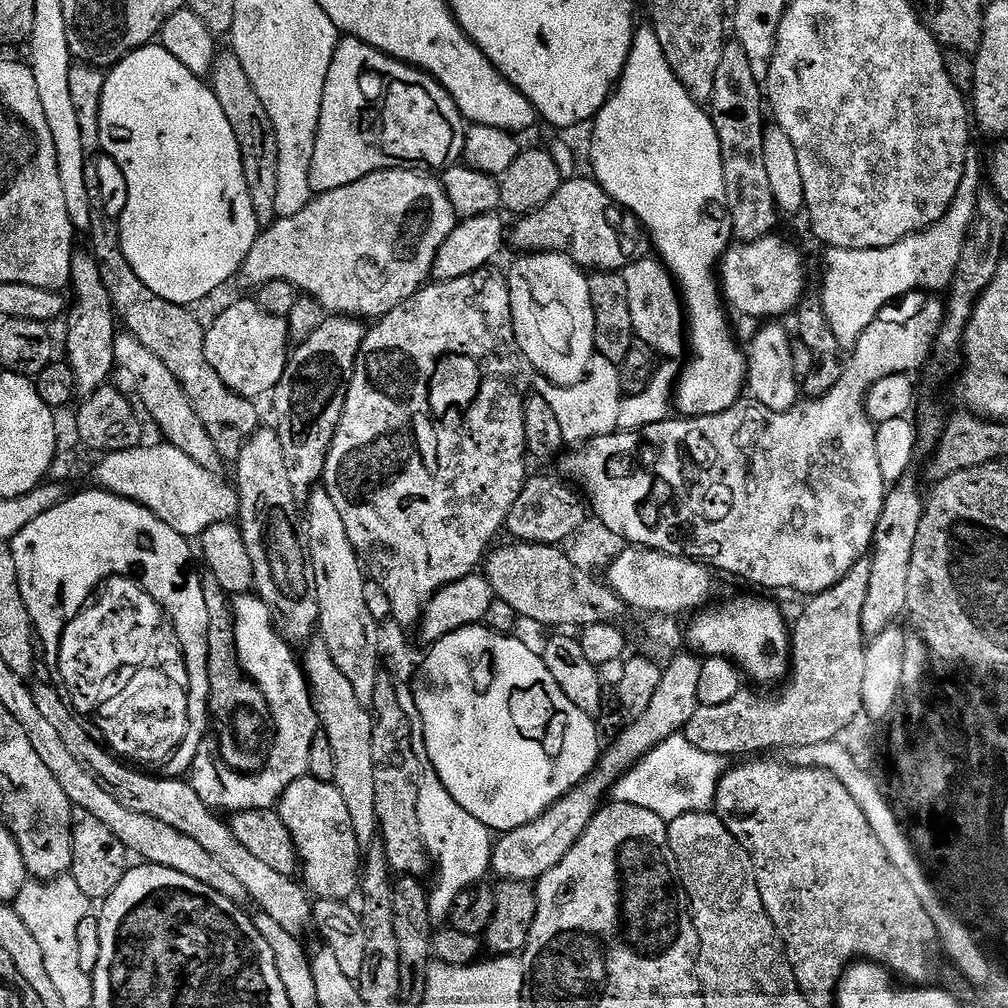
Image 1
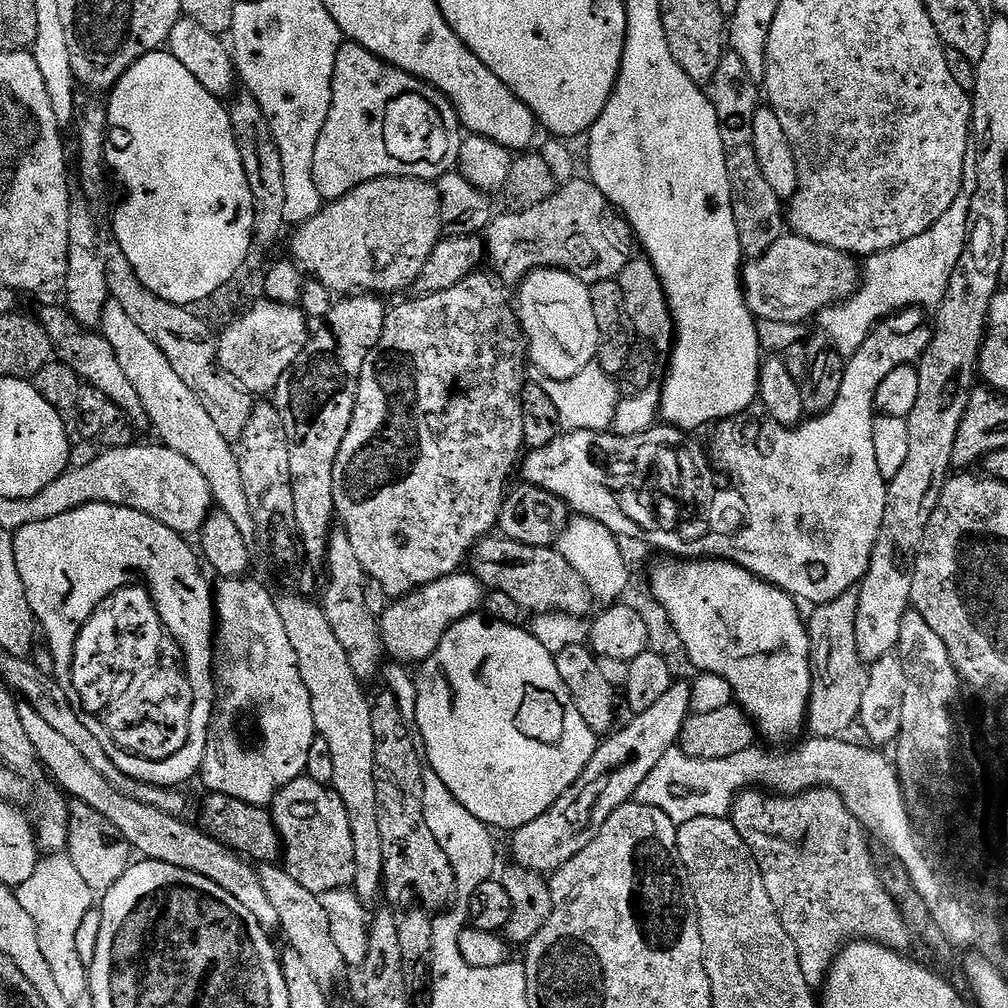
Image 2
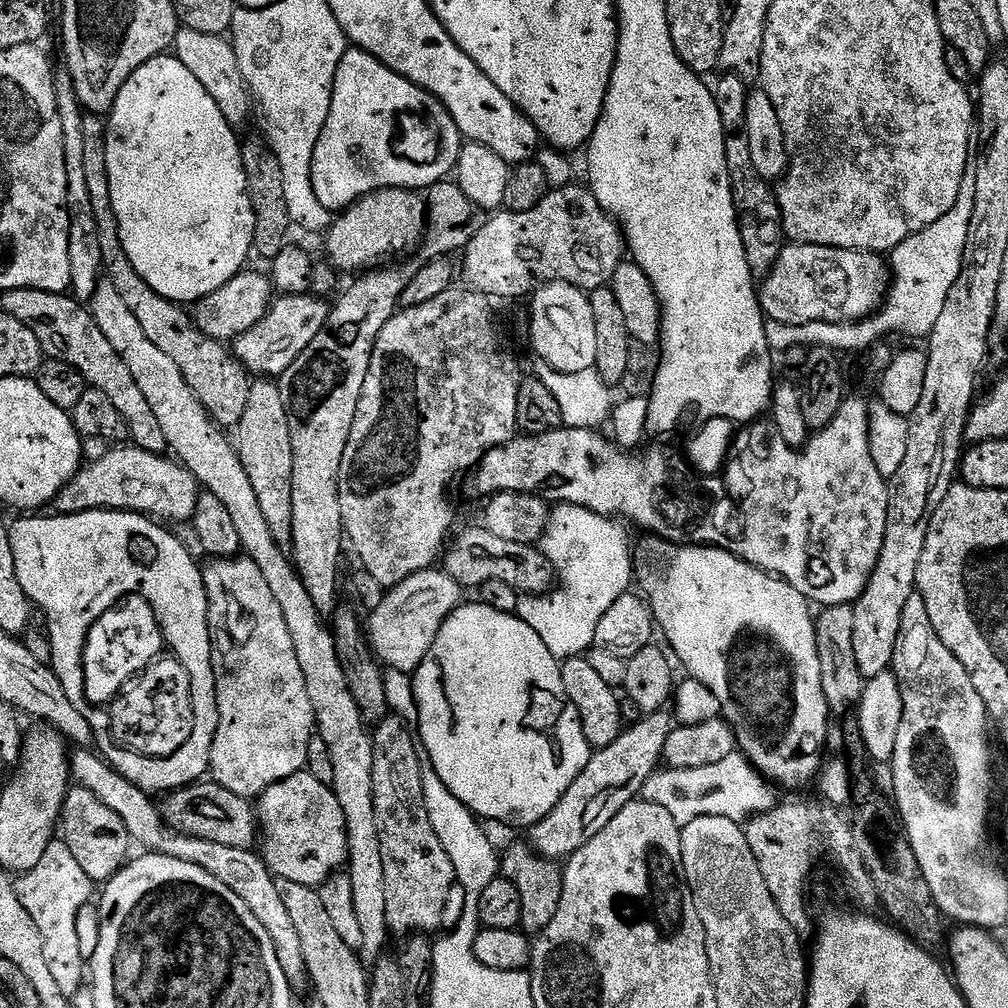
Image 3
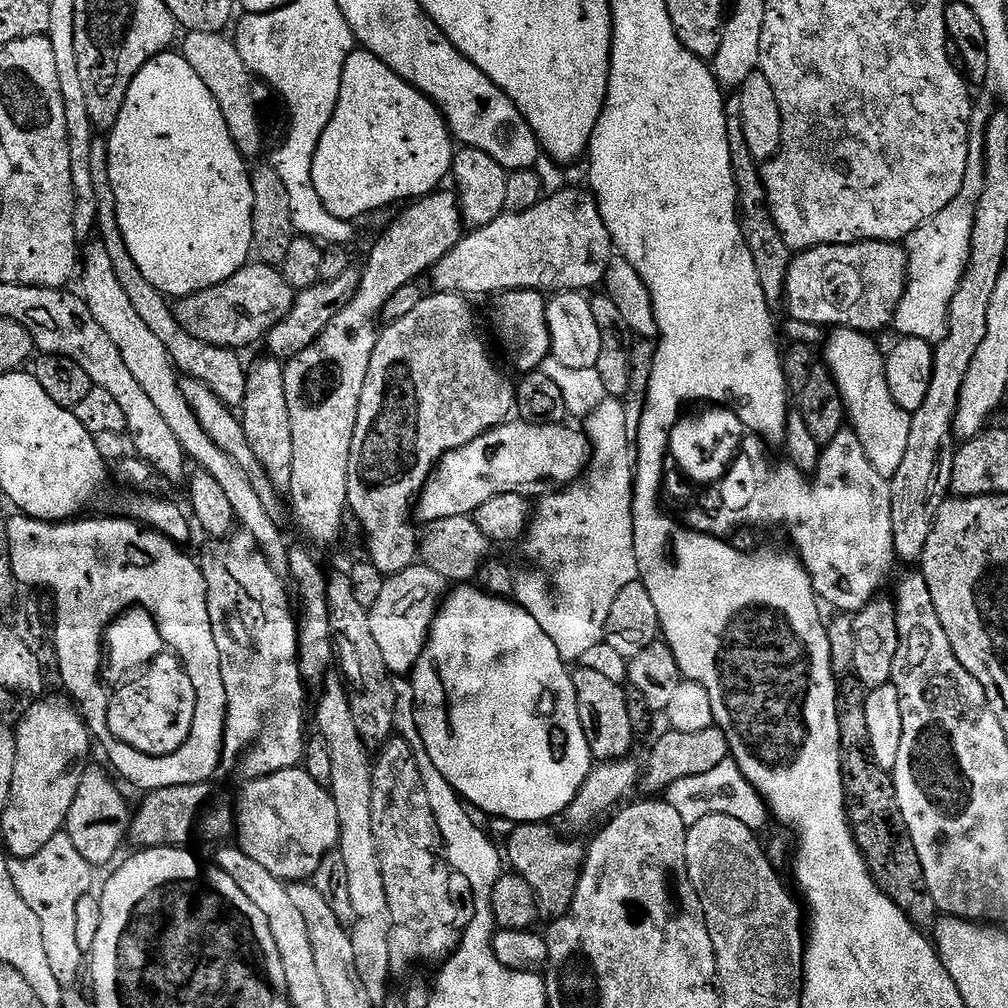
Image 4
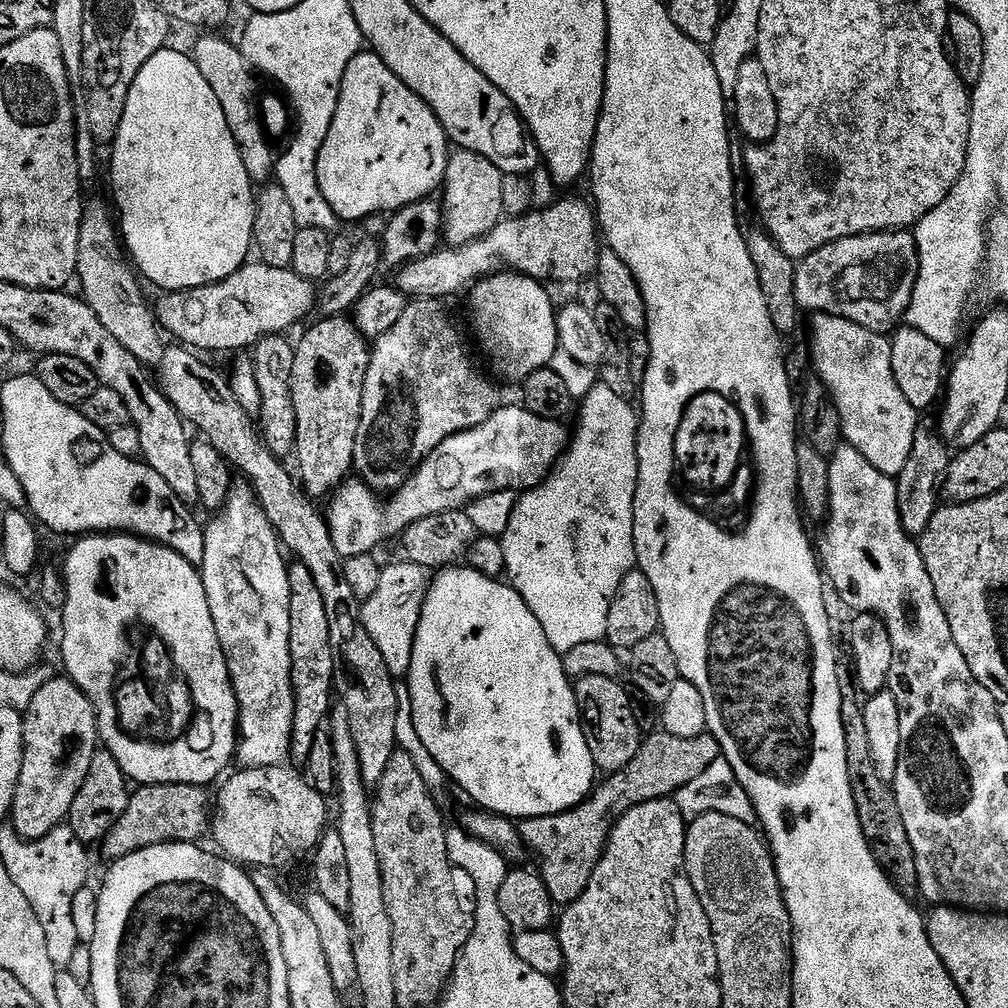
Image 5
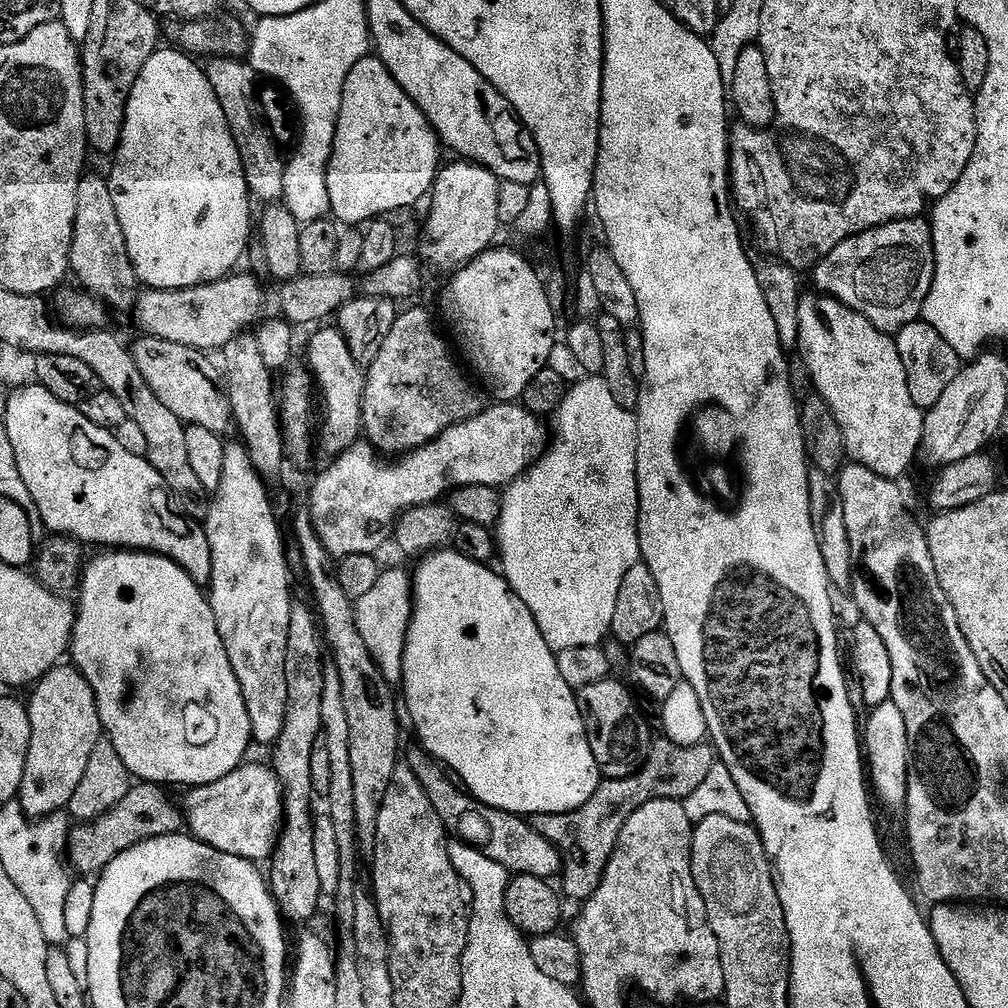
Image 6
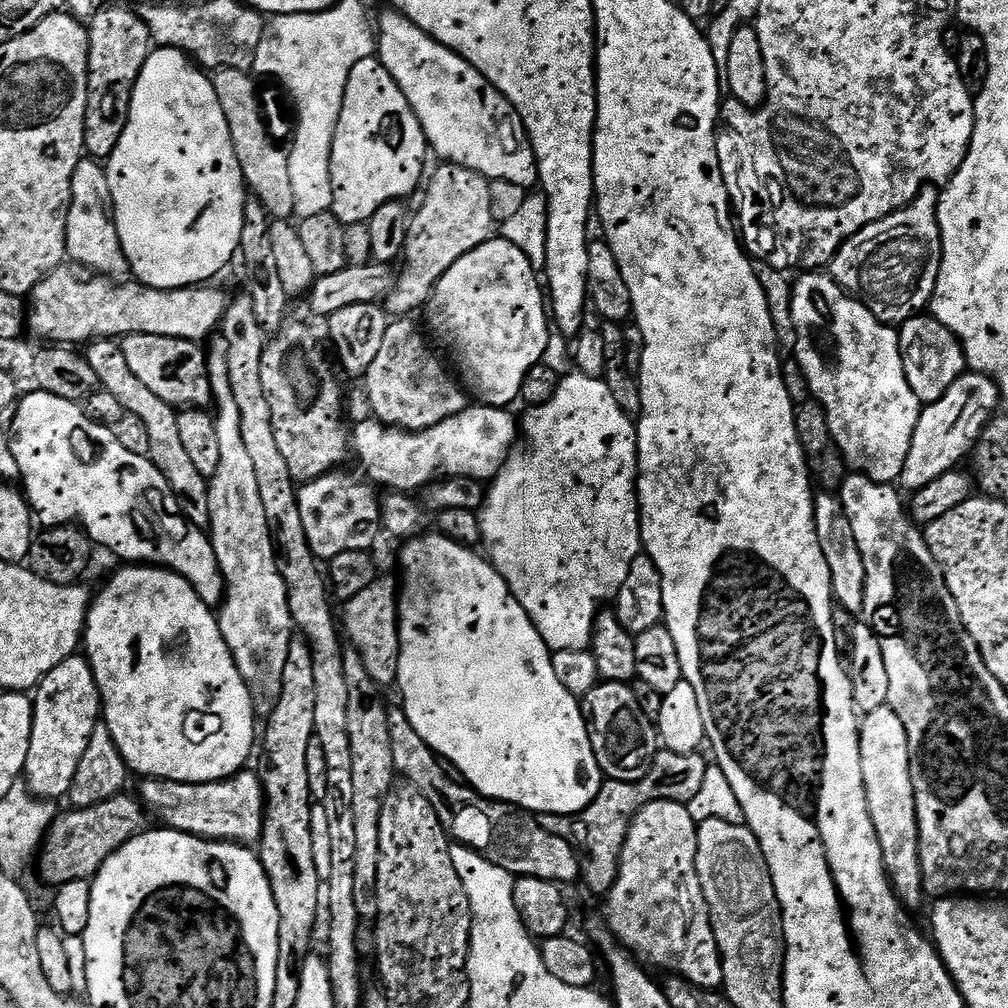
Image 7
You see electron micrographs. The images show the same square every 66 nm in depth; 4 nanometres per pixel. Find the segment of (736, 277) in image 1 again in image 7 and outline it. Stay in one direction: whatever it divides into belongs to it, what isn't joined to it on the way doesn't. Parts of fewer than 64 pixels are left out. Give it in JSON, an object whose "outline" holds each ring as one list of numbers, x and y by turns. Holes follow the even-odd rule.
{"outline":[[929,186,923,188,920,194,909,202,905,208,900,208,894,214,890,214,886,218,882,218,878,222,874,222,870,226,866,226,858,234,854,234,848,239,841,248,836,252,830,265,830,275,832,279,837,280,844,287,845,292,867,302,867,306,871,312,876,315,884,324,899,326,907,322,912,316,919,316,931,305,932,295,936,289,938,282,938,274,940,273,940,263,942,262,942,234,938,226,938,202,940,201,940,192,935,187]]}

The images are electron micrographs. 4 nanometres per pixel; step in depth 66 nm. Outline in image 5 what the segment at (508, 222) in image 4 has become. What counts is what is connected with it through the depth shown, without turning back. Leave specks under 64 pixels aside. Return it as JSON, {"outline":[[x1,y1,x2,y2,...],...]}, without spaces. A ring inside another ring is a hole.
{"outline":[[560,198,547,208,533,210,527,216,501,219,490,234,466,246,444,246,421,260,410,261,395,273,395,287,409,298,443,301,444,296,452,296,463,288,471,289,476,281,501,270,520,272,541,282,557,280,560,284,584,280,587,276,589,279,598,266,602,233,593,205,585,200]]}

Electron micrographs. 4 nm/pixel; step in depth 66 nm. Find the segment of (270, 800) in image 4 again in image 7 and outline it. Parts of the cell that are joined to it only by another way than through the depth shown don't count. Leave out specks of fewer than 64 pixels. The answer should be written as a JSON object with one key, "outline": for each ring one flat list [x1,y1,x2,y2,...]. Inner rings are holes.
{"outline":[[241,770,227,780,215,780,209,784,187,784,173,780,145,779,138,791,138,799,149,813,160,819,159,823,175,832,201,836,203,840,223,840,245,846,259,845,264,834,264,786,259,775]]}

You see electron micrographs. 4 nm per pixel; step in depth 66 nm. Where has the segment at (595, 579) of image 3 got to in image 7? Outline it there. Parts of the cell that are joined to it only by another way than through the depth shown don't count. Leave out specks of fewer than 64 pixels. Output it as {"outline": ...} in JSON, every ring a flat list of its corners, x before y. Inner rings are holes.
{"outline":[[573,371,571,374,563,377,558,386,558,390,554,394,554,398,545,404,538,404,527,409,524,420,522,416,522,440,524,444,519,450,513,451,509,456,508,461,502,466,502,470,497,474,495,480,491,481,490,487,487,489,484,497,484,507,479,509,478,519,480,522,480,538,483,547,488,547,486,551,487,559,490,561,496,573,508,584,508,589,512,591,512,596,518,598,518,602,522,606,522,610,526,610,526,614,530,618,530,622,534,622,534,626,538,630,538,634,542,634,542,638,546,642,546,646,552,652,561,652,562,650,585,650,591,645,592,633,596,630,596,618,598,613,605,607,607,602,615,601,616,595,622,590,622,586,626,582,626,574,630,574,630,566,642,555,642,545,640,543,640,496,636,493,636,476,640,472,638,470,638,442,636,441,636,424,633,417,627,416,622,410,622,406,618,406,614,394,610,394,610,386,607,379,598,376,587,376,578,371]]}

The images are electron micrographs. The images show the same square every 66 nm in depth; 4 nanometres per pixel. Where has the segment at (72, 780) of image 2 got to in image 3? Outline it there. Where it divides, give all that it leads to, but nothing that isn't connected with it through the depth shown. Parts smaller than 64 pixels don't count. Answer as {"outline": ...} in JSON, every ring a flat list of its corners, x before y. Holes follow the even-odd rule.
{"outline":[[80,750,77,753,71,761,72,780,79,787,90,790,90,794,98,794,98,798,102,798,102,802,106,802,106,806,110,806,118,814,118,818,122,818,133,841,144,847,141,849,157,856,178,858,178,862,194,862,194,866,202,866,202,870,214,874,214,878,218,878,222,886,230,886,230,890,234,890,234,894,238,894,238,898,242,898,242,902,246,902,246,906,254,910,254,918,258,918,258,922,266,926,266,934,270,934,274,942,274,954,278,954,278,962,282,965,288,983,296,990,300,990,303,984,307,985,310,979,302,952,302,938,298,938,298,930,286,910,286,902,282,902,277,877,265,866,263,859,255,851,246,848,222,846,218,842,206,842,206,838,194,838,175,832,165,824,157,801,155,804,152,801,155,799,149,793,115,772,111,764,95,751]]}

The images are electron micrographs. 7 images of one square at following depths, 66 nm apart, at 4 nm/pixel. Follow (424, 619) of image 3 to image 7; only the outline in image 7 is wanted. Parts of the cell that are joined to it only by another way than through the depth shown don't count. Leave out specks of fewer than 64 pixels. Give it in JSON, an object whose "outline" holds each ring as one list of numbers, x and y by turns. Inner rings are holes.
{"outline":[[377,575,376,580,370,582,366,590,362,590,362,594,354,594,354,598,346,601,343,607,342,632,347,643,355,648,362,662,366,662,366,670,370,670,370,676,374,678,374,682,379,684,381,689,388,690,388,687,391,689,398,678,400,658,400,588,397,577,395,580,392,576]]}

